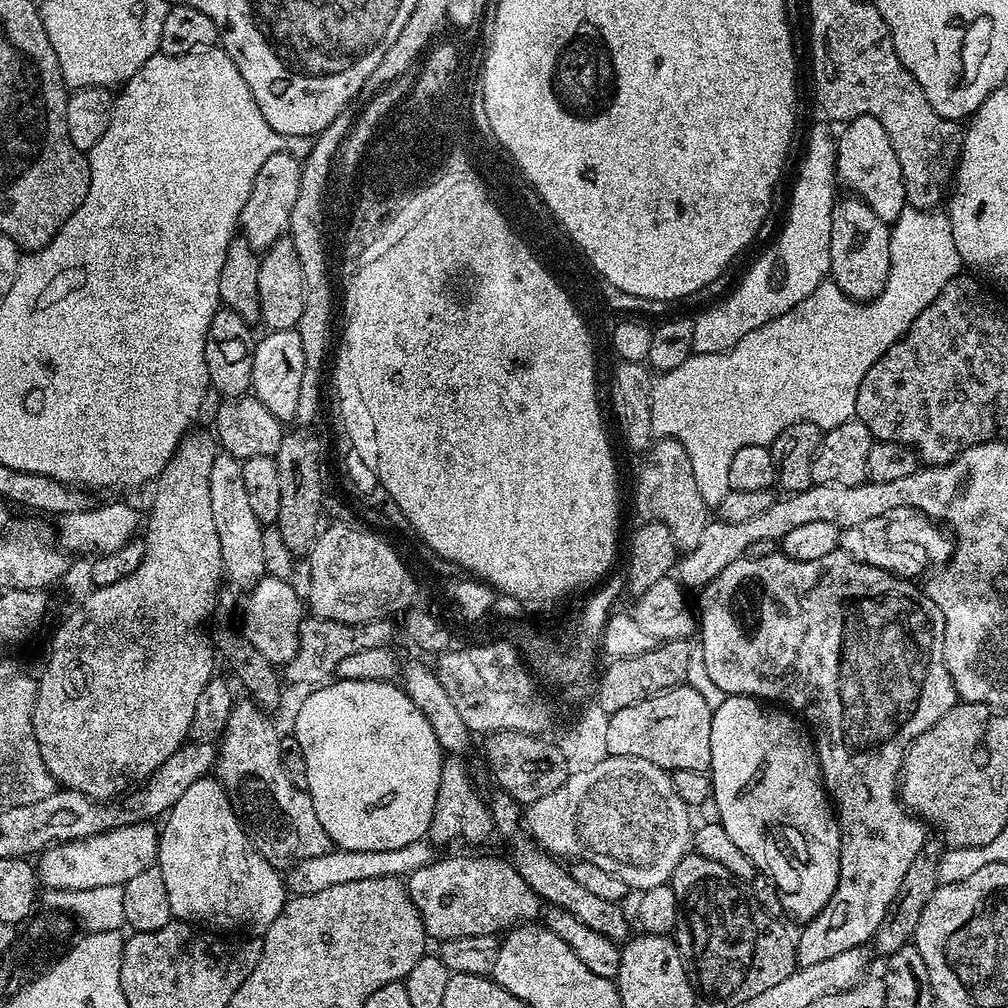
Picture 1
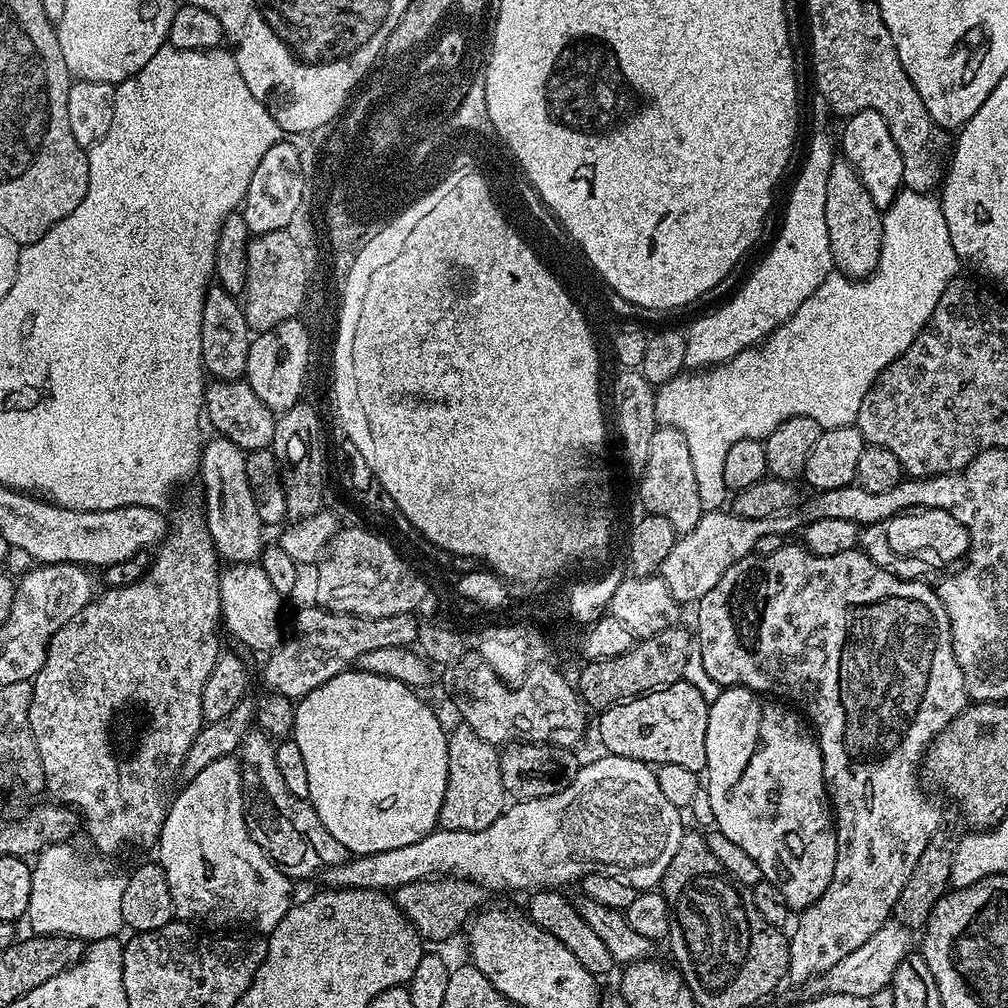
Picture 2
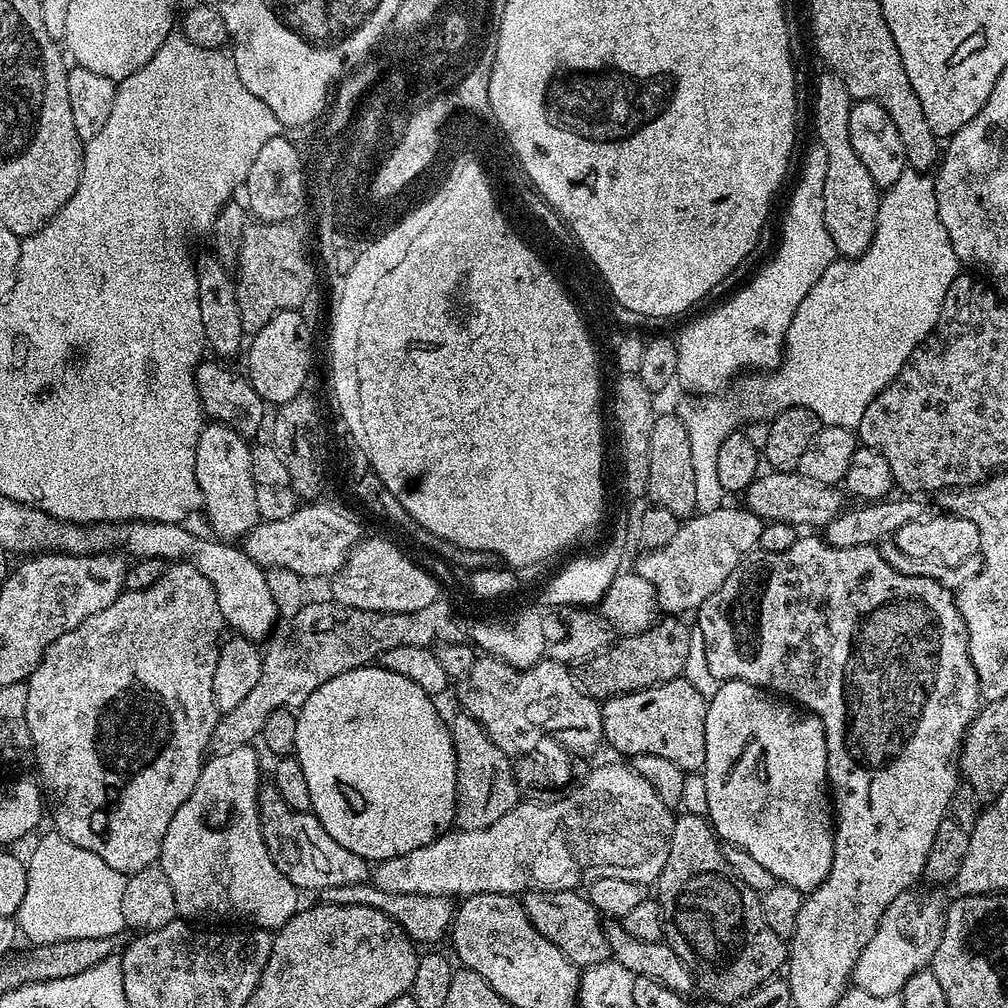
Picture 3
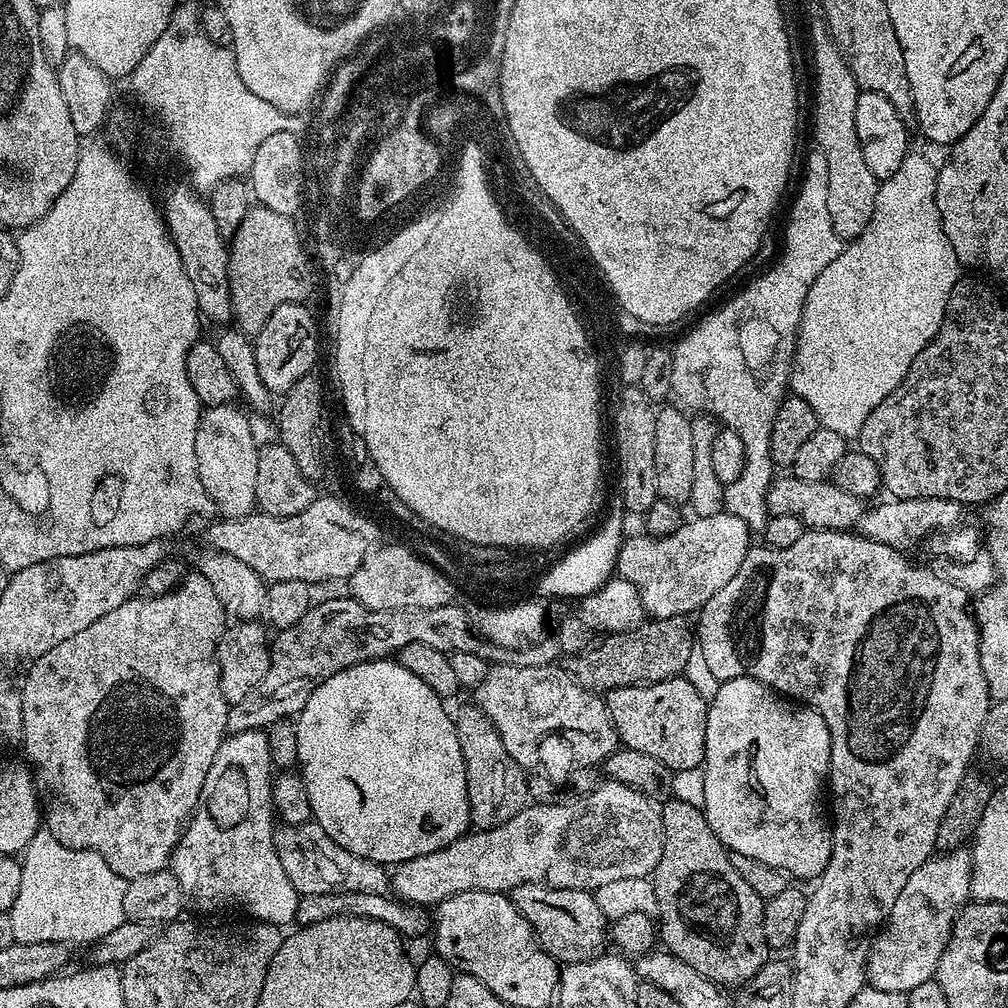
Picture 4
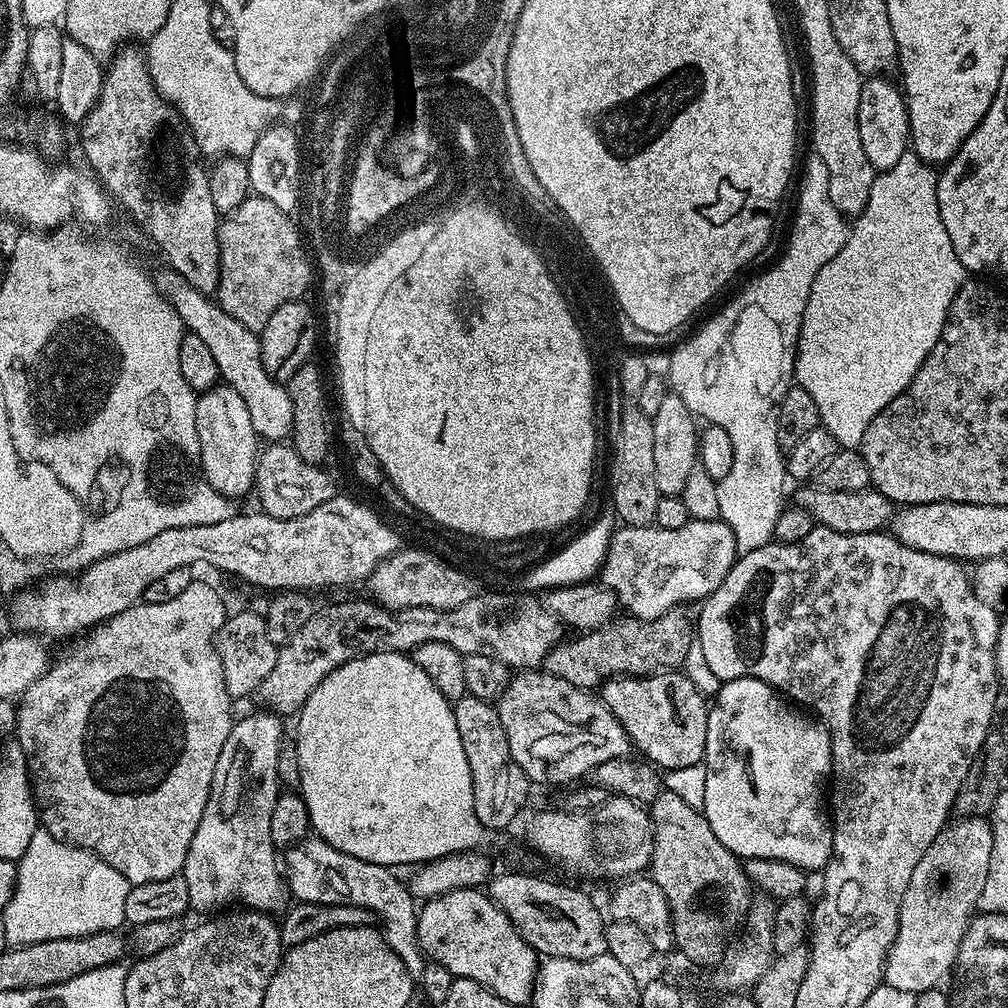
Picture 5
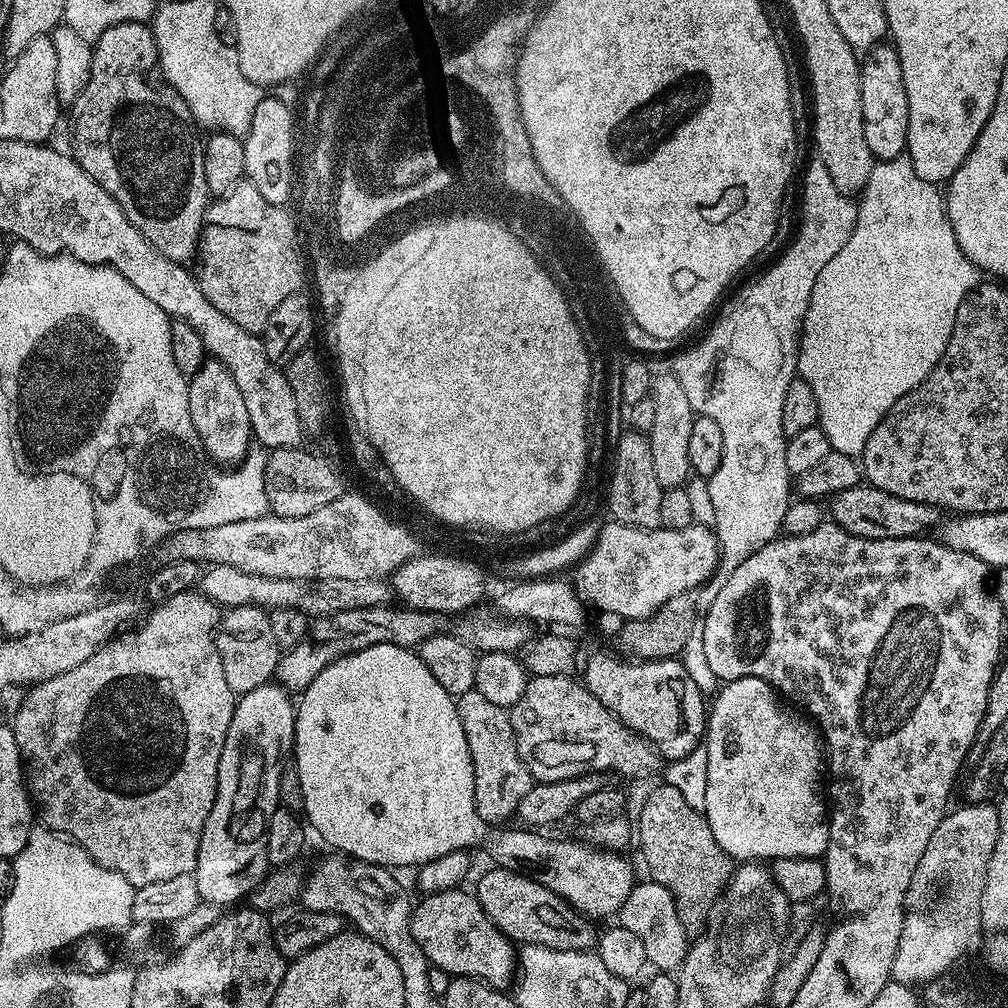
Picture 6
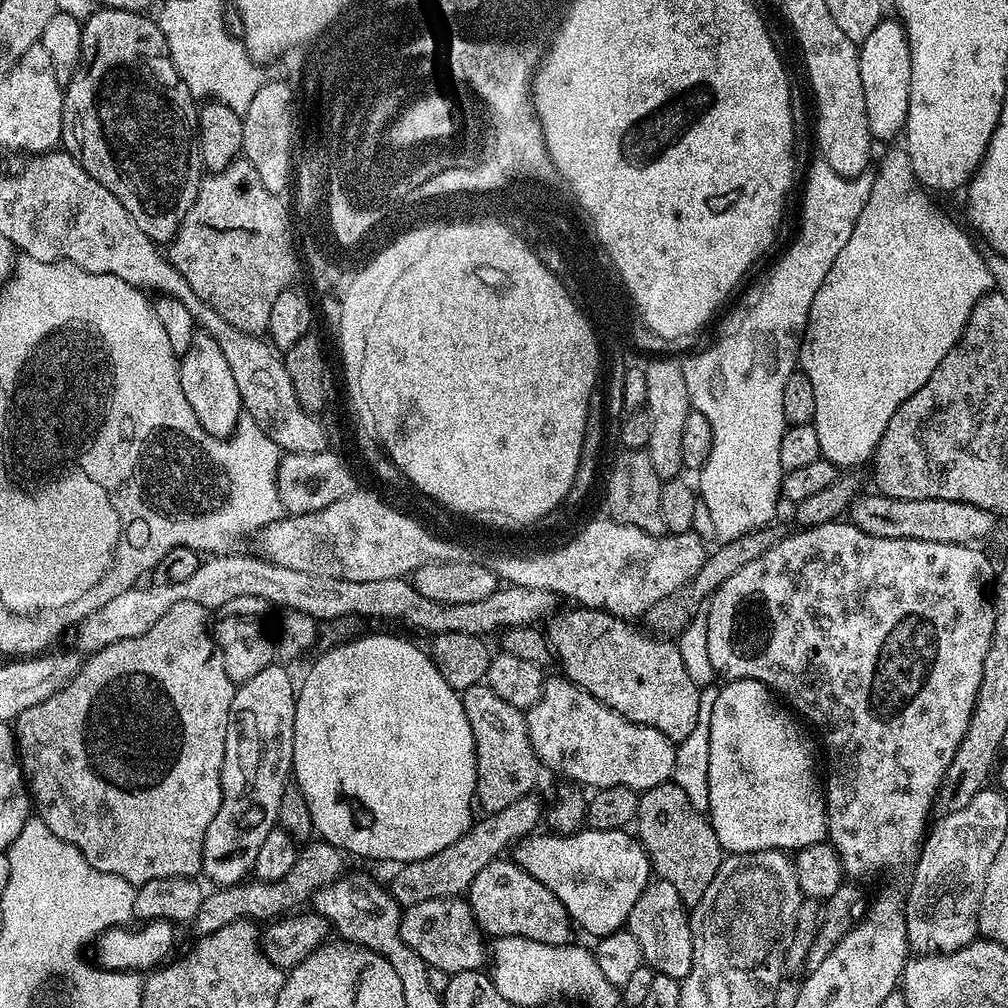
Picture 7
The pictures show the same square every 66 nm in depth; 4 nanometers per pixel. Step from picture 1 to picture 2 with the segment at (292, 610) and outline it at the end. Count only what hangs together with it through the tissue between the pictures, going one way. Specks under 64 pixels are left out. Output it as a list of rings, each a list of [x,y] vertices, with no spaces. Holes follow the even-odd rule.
[[[229,563],[220,573],[220,614],[223,627],[228,628],[228,632],[240,644],[245,644],[248,648],[253,648],[256,652],[271,653],[280,647],[282,643],[282,632],[280,636],[280,604],[282,597],[278,590],[266,578],[266,570],[260,568],[259,563],[234,564]]]

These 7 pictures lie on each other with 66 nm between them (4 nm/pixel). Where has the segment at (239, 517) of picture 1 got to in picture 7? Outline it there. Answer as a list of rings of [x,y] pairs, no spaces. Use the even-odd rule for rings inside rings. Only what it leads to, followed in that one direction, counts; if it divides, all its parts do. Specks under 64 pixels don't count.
[[[197,331],[190,350],[179,361],[179,365],[182,394],[186,394],[190,410],[194,410],[194,418],[202,422],[202,430],[217,438],[231,437],[231,432],[240,424],[240,416],[242,420],[242,405],[234,374],[226,363],[226,354],[222,354],[222,346],[218,346],[209,332]]]

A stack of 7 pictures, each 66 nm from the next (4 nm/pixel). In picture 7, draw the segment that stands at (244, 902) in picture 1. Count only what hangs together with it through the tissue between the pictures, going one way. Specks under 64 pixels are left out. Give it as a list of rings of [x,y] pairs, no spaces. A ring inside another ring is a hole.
[[[273,662],[266,666],[254,678],[239,685],[230,706],[230,718],[226,730],[226,750],[222,762],[222,802],[218,814],[214,814],[214,822],[206,830],[204,839],[203,875],[209,876],[216,886],[236,885],[247,881],[256,867],[258,850],[262,850],[262,842],[266,842],[266,834],[277,827],[278,806],[282,798],[284,785],[289,783],[292,772],[292,747],[294,746],[294,714],[296,713],[297,689],[292,688],[292,680],[288,677],[285,665]]]

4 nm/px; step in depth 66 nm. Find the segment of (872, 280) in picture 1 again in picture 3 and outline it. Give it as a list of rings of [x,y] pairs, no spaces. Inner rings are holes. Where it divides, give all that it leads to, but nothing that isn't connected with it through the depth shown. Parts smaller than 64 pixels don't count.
[[[827,75],[816,84],[816,136],[828,159],[826,182],[822,186],[822,198],[826,202],[824,217],[837,253],[844,258],[855,258],[866,251],[874,238],[882,192],[874,178],[870,178],[870,170],[862,166],[862,158],[854,154],[854,146],[850,146],[850,110],[854,101],[837,76]]]

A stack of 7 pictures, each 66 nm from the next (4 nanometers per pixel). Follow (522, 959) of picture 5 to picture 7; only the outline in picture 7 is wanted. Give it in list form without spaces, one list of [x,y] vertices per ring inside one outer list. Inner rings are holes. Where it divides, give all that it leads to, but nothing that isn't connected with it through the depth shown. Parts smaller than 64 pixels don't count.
[[[458,896],[434,898],[430,902],[415,904],[403,913],[402,924],[405,929],[412,928],[410,940],[417,952],[428,958],[432,958],[436,952],[434,964],[439,969],[454,973],[471,968],[480,970],[485,967],[486,936],[476,925],[472,907],[468,905],[467,899]]]

